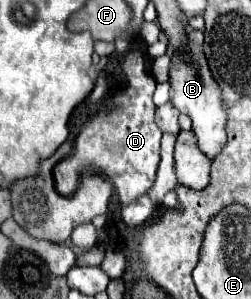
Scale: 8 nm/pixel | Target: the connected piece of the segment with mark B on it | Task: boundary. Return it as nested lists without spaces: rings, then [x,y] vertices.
[[[190,31],[188,33],[188,57],[192,61],[184,61],[180,55],[174,55],[174,63],[170,67],[170,99],[172,103],[180,109],[180,113],[186,113],[192,119],[192,131],[198,137],[198,147],[200,151],[208,157],[214,159],[226,145],[226,111],[222,107],[220,99],[220,89],[212,79],[212,73],[208,69],[208,63],[202,53],[202,41],[204,35],[202,31]]]

